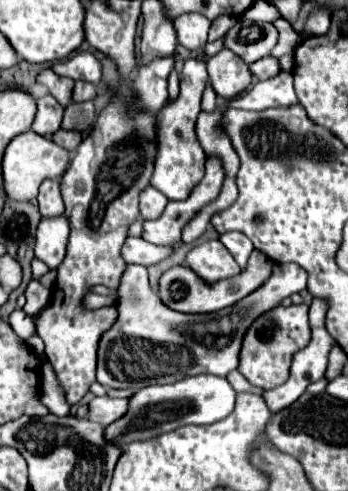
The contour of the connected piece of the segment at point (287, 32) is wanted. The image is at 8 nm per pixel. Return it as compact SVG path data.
M282 18L276 20L274 26L278 28L280 38L278 38L278 44L276 44L276 48L272 50L270 56L280 58L280 56L284 56L284 54L294 54L296 46L300 44L300 34L298 34L286 20L282 20Z

